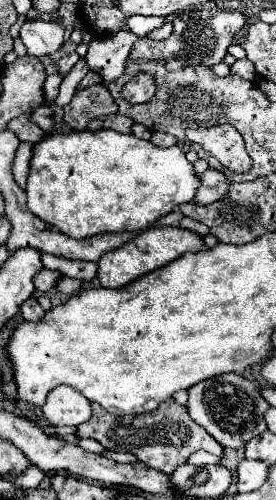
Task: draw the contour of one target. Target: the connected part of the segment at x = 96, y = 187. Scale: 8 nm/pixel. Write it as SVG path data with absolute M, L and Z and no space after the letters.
M114 130L48 134L34 144L34 156L28 174L28 210L72 238L90 238L104 232L142 232L170 214L184 202L192 202L200 186L192 162L186 160L180 146L160 148L148 140Z

